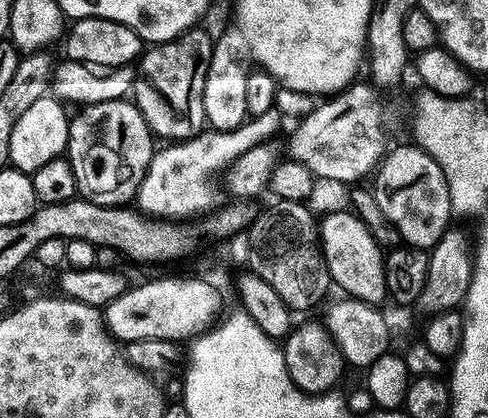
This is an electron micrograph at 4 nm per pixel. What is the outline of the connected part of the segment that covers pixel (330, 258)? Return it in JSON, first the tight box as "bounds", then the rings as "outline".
{"bounds":[318,209,387,304],"outline":[[[347,209],[336,210],[318,222],[318,238],[322,243],[324,263],[333,283],[345,290],[349,299],[371,304],[385,301],[387,290],[384,284],[383,255],[380,243],[370,236],[366,224]]]}

